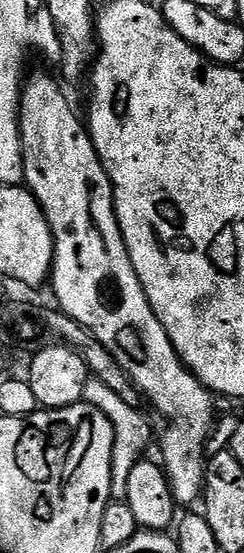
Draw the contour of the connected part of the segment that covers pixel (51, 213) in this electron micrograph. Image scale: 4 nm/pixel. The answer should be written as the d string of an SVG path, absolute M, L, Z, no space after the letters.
M32 74L29 78L27 75L23 83L20 91L20 143L24 149L23 181L44 210L48 227L52 230L54 249L50 287L58 294L61 310L78 320L78 324L86 327L98 340L102 340L110 356L114 356L114 360L126 368L141 395L147 401L149 398L153 408L168 421L164 426L164 439L160 442L160 450L164 453L164 473L172 485L172 495L177 503L192 502L195 498L197 501L204 489L208 439L218 418L218 413L212 407L214 395L188 371L170 336L166 336L166 328L162 328L158 316L154 316L154 308L150 308L150 300L146 300L138 272L134 272L132 257L116 219L116 208L112 204L112 182L100 163L98 152L88 135L88 127L81 115L79 118L72 111L63 88L48 74Z

